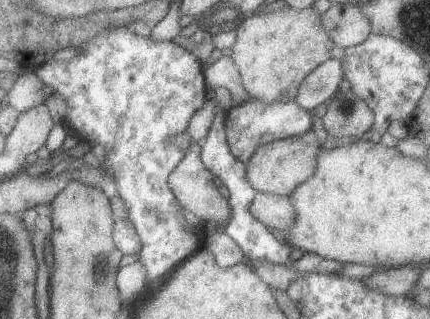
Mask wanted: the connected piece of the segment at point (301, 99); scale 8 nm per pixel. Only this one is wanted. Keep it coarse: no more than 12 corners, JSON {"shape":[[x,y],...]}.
{"shape":[[341,59],[305,76],[294,99],[311,111],[345,87]]}

